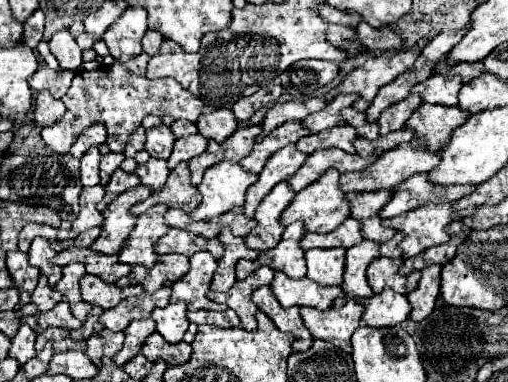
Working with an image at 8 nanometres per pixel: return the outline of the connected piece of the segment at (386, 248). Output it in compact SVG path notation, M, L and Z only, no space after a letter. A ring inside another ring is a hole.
M395 233L395 237L385 243L363 239L361 243L349 247L345 261L345 281L341 285L345 295L351 299L371 297L373 291L365 277L367 265L377 257L403 257L403 251L399 249L401 241L403 241L403 233Z

